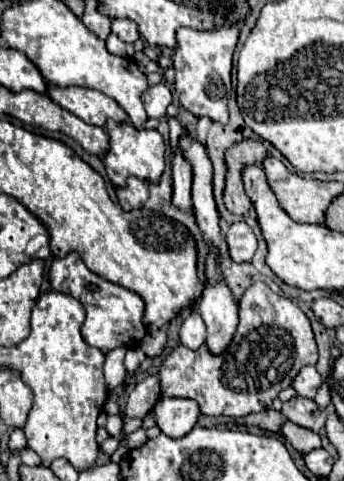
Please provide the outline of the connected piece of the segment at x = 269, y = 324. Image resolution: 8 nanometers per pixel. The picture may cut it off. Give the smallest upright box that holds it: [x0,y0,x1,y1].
[157,282,317,416]

